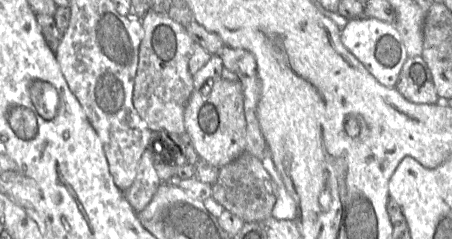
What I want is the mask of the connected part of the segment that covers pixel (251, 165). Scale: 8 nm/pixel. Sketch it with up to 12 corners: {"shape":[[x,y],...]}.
{"shape":[[245,151],[219,169],[211,197],[244,222],[272,217],[278,192]]}

